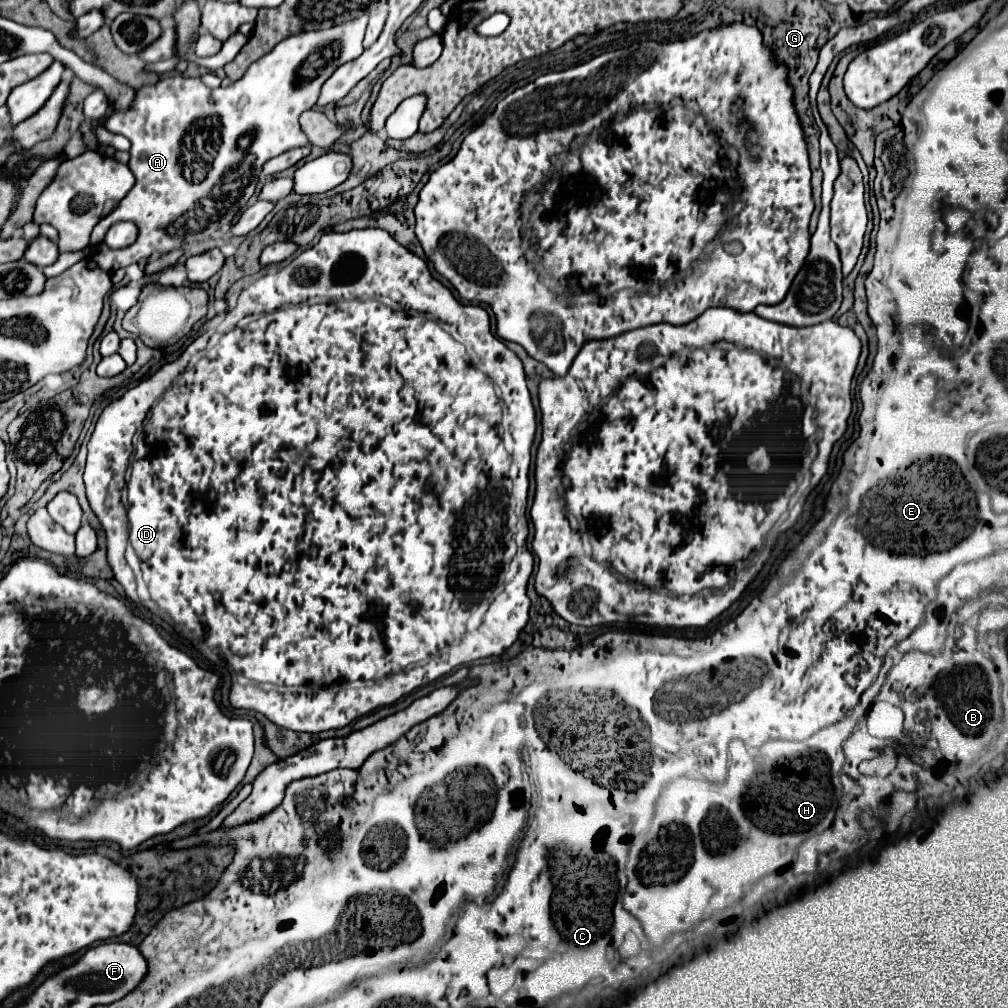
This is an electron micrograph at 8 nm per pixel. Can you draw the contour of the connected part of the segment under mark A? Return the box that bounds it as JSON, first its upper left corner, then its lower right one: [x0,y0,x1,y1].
[90,14,368,272]

